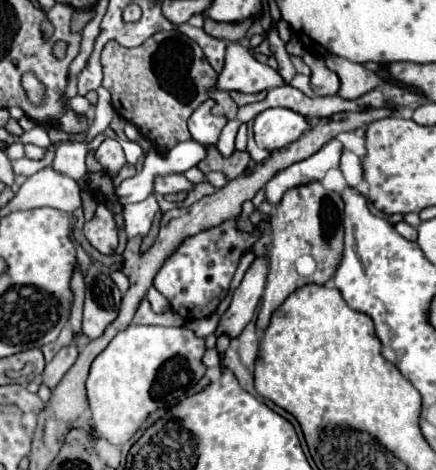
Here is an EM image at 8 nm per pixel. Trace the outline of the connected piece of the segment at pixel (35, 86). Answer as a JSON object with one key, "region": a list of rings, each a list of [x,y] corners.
{"region":[[[31,72],[23,74],[21,86],[27,92],[27,98],[29,98],[31,104],[37,104],[39,106],[43,102],[43,98],[45,98],[45,86],[43,86],[43,82],[35,74],[31,74]]]}

